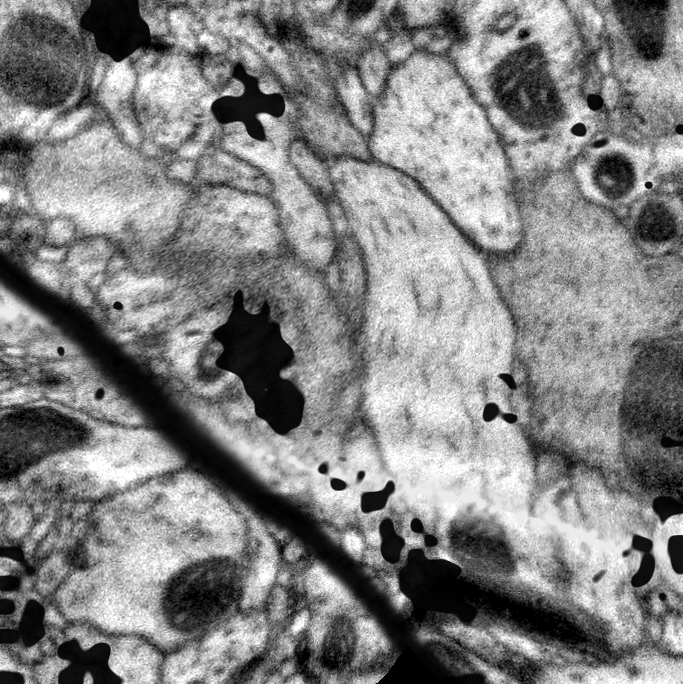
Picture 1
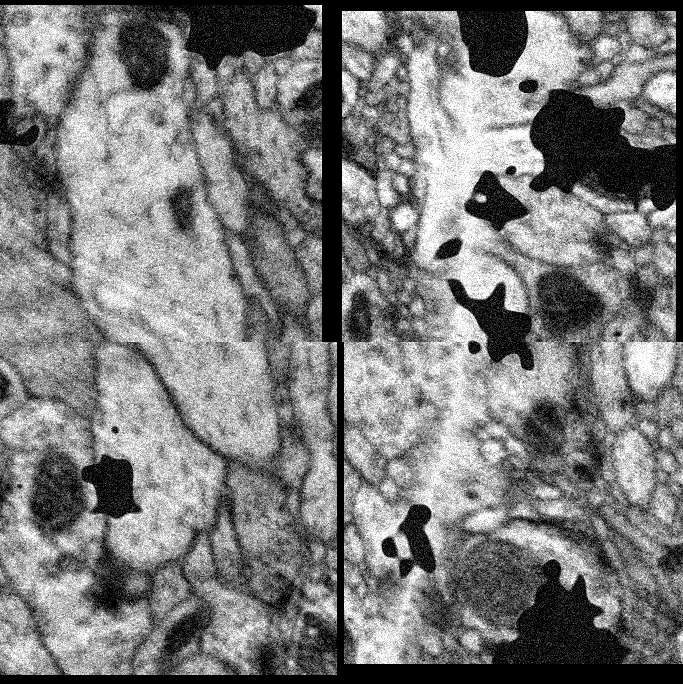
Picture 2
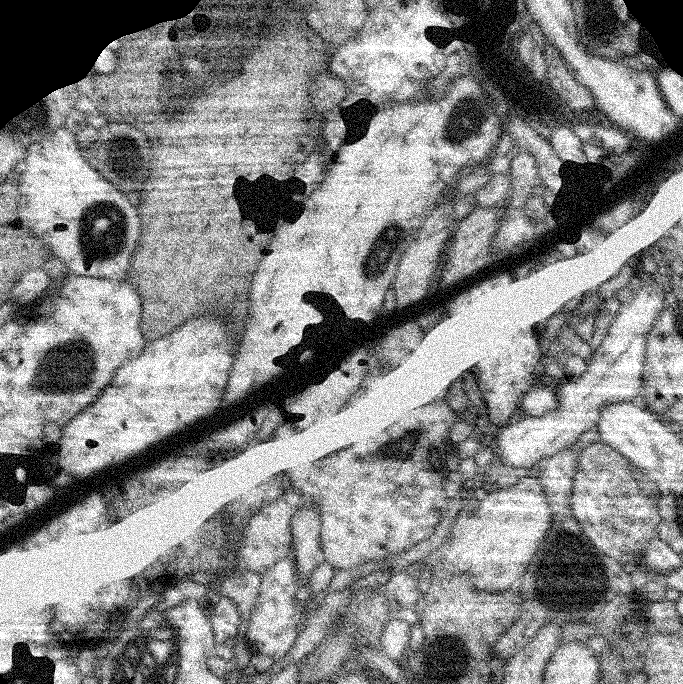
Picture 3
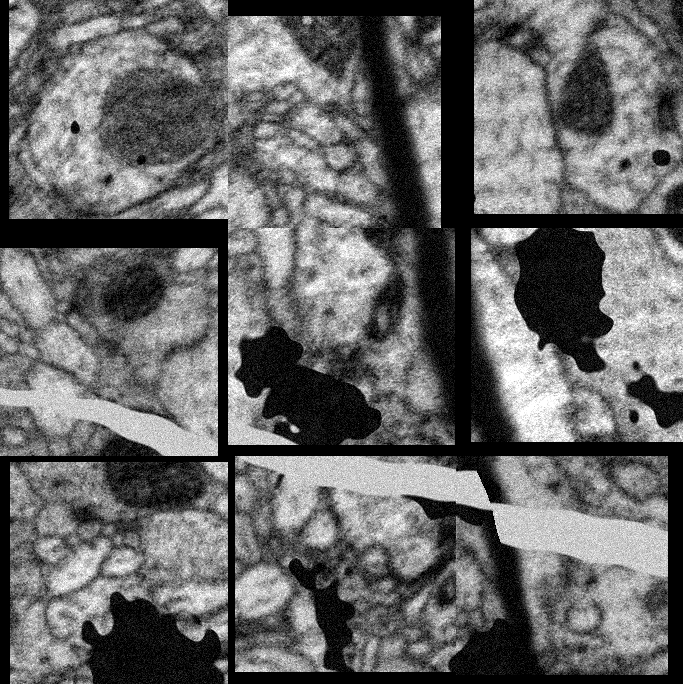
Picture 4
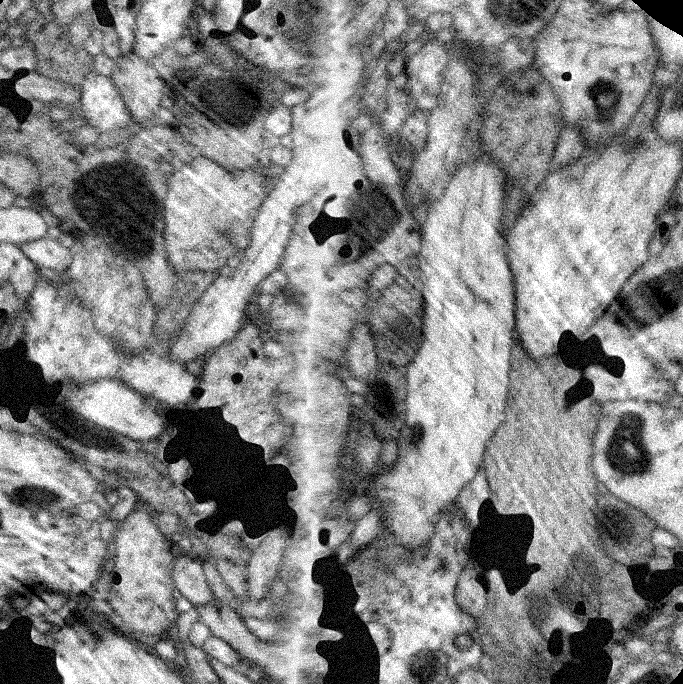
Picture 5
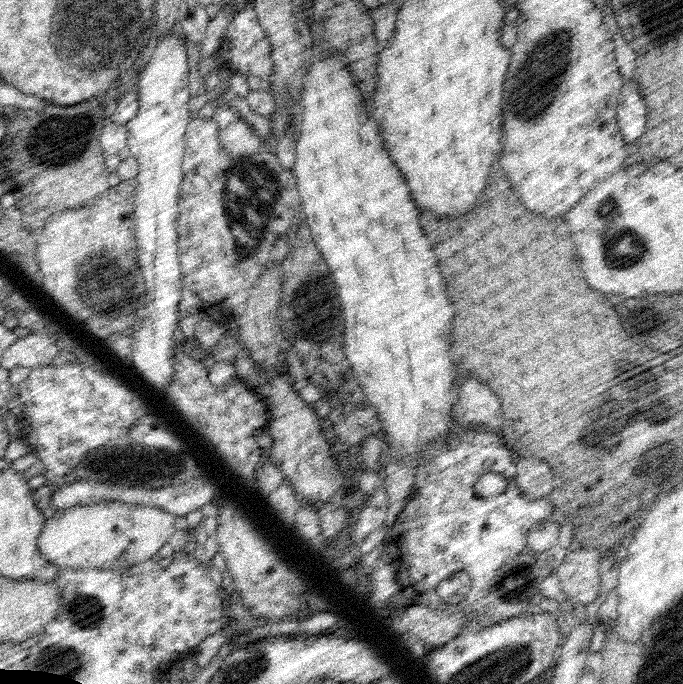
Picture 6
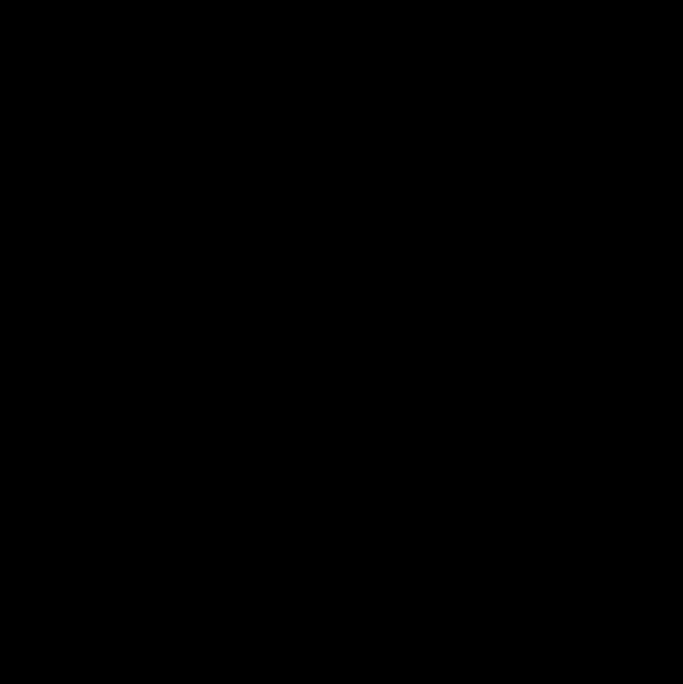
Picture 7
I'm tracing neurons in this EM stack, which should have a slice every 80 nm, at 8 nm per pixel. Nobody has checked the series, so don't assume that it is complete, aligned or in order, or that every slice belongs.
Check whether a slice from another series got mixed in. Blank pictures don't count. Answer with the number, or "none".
none

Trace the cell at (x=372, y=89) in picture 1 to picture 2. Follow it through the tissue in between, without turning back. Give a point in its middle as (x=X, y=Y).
(x=239, y=633)

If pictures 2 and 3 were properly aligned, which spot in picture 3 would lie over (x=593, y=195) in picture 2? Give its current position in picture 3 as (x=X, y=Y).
(x=668, y=523)

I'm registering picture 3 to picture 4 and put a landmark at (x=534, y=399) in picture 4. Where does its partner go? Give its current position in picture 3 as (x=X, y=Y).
(x=313, y=244)

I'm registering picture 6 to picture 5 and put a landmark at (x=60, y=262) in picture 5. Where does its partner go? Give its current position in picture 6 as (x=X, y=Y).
(x=36, y=354)

